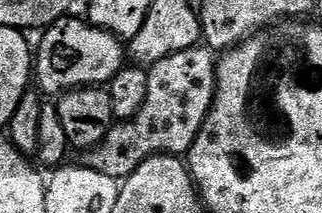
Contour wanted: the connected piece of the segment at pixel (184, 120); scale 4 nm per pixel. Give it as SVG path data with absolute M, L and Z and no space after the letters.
M203 44L155 61L148 69L150 91L146 93L142 111L134 119L113 125L104 142L87 154L87 168L123 179L138 171L146 159L157 157L159 153L187 154L216 100L217 68L217 54Z

